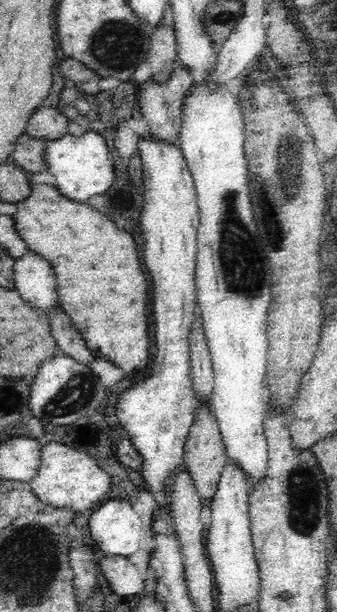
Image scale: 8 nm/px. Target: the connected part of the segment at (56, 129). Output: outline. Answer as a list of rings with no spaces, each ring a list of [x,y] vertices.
[[[40,106],[30,116],[25,127],[25,133],[30,137],[40,139],[58,139],[68,133],[67,119],[52,106]]]

